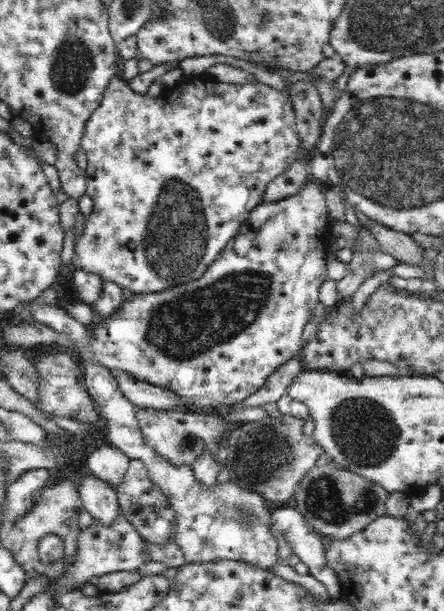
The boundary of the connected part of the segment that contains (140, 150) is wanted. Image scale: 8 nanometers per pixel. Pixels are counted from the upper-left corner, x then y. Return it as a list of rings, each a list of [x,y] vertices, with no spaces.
[[[206,72],[184,77],[173,87],[166,87],[157,97],[133,91],[121,74],[116,75],[104,91],[99,107],[96,107],[87,119],[81,139],[80,147],[85,150],[88,157],[85,171],[86,194],[93,200],[93,207],[92,213],[86,218],[80,238],[75,241],[75,254],[81,261],[81,269],[97,274],[105,282],[117,283],[121,288],[127,287],[133,294],[157,294],[158,291],[199,279],[205,274],[206,269],[217,259],[221,250],[234,239],[241,222],[249,217],[255,206],[262,203],[267,184],[281,175],[295,160],[299,159],[302,153],[298,122],[289,94],[279,92],[257,81],[253,85],[220,83]]]

